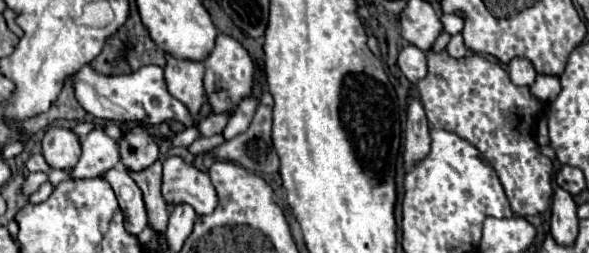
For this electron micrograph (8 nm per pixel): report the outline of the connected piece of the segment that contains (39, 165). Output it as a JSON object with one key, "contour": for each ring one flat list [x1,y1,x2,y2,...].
{"contour":[[33,153,33,155,27,159,25,167,27,167,29,171,43,171,43,173,49,173,49,169,51,169,51,167,47,165,47,161,43,159,41,153]]}

